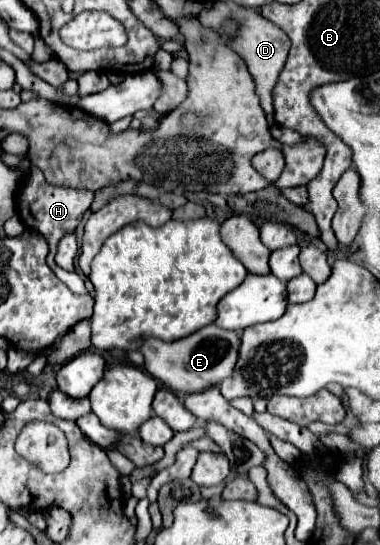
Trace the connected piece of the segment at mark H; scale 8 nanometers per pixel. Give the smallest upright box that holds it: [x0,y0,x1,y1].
[19,167,93,293]

